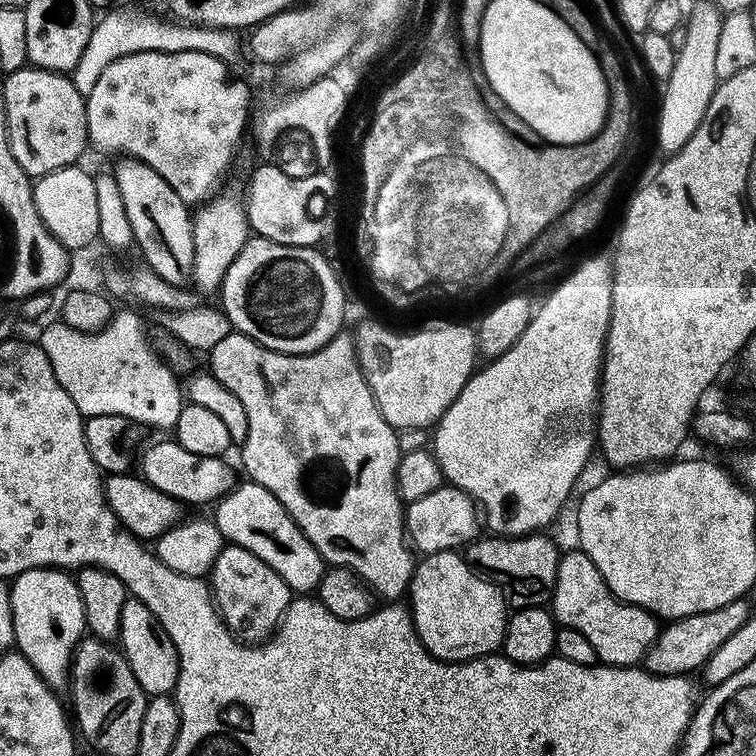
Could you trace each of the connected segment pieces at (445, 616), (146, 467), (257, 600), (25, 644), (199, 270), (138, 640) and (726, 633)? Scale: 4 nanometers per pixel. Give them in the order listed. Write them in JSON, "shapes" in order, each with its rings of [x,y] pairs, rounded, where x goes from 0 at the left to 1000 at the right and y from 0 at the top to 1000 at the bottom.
{"shapes":[[[[579,729],[557,739],[545,759],[537,794],[553,844],[574,870],[608,878],[612,873],[663,861],[675,813],[673,800],[661,779],[624,751],[607,729]]],[[[231,579],[212,582],[201,587],[185,603],[184,628],[214,653],[224,655],[239,668],[275,667],[279,668],[302,655],[315,639],[315,631],[307,626],[300,607],[290,603],[263,603],[251,601]]],[[[298,722],[280,746],[278,782],[296,827],[324,849],[348,849],[358,843],[362,832],[374,821],[389,784],[347,738],[331,728]]],[[[41,751],[13,772],[19,857],[70,913],[90,909],[90,886],[102,852],[114,841],[108,786],[99,766],[78,751]]],[[[287,257],[258,282],[254,296],[257,341],[253,369],[267,385],[284,388],[296,374],[296,364],[299,357],[304,357],[304,347],[315,341],[320,325],[331,315],[328,276],[319,261],[316,265],[312,259]]],[[[171,791],[161,802],[156,852],[172,886],[177,886],[177,897],[183,897],[183,911],[187,917],[197,922],[231,917],[238,890],[238,866],[233,862],[230,849],[225,849],[220,833],[214,833],[204,812],[198,812],[198,807],[188,802],[188,796]]],[[[988,792],[972,794],[960,802],[950,802],[950,807],[934,807],[929,812],[882,821],[860,860],[852,866],[851,882],[856,888],[866,889],[869,894],[910,894],[919,884],[921,888],[930,885],[939,865],[944,865],[944,860],[950,860],[955,849],[970,843],[989,820],[989,798]]]]}

